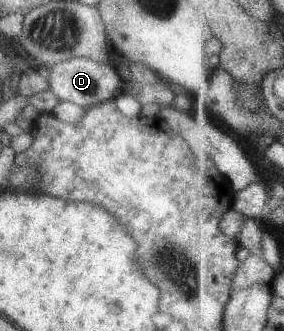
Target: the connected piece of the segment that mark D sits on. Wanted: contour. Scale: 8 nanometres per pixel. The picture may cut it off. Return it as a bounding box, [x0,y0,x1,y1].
[45,57,124,109]

